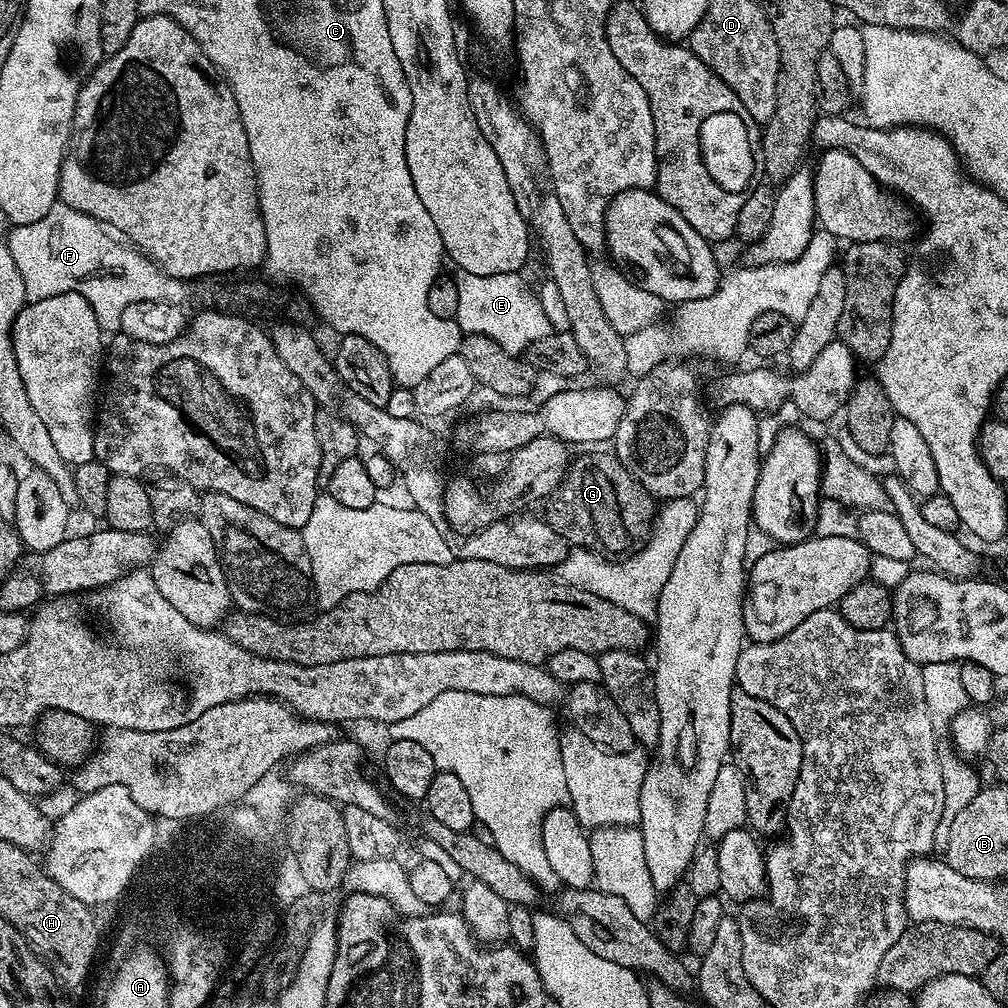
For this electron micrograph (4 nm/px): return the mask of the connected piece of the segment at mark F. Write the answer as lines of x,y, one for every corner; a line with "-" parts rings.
53,204
38,222
15,225
7,233
6,243
18,266
18,274
22,274
22,286
26,286
25,301
77,292
89,300
105,333
119,333
122,310
139,300
185,303
185,281
163,272
149,256
117,238
93,216
65,204

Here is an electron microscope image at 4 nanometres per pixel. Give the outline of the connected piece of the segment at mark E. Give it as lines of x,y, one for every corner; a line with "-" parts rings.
457,271
454,276
458,286
455,321
461,331
488,337
512,355
521,355
538,338
548,337
554,331
554,324
546,313
540,311
537,298
525,289
526,282
522,277
517,272
476,275

